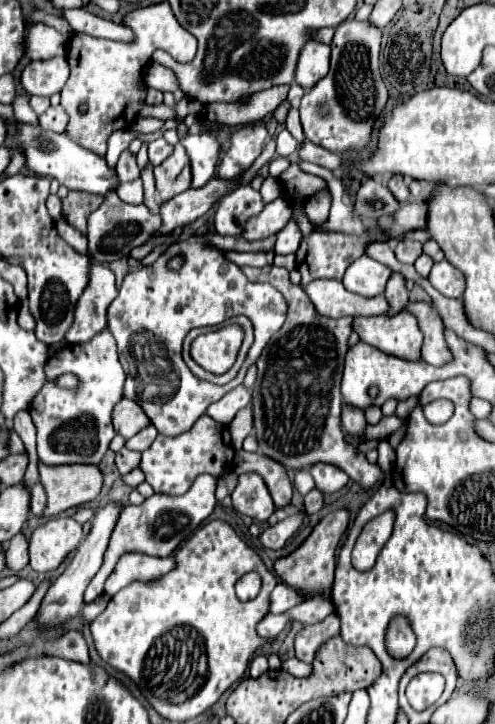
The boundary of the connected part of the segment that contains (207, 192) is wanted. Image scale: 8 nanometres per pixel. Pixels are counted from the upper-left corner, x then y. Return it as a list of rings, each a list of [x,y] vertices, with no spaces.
[[[212,178],[206,186],[190,188],[184,194],[178,194],[176,198],[172,198],[172,202],[164,202],[160,208],[162,226],[150,236],[150,240],[166,236],[180,226],[192,224],[196,218],[206,214],[208,208],[218,202],[218,198],[222,198],[224,194],[238,188],[240,186],[238,180],[240,178],[232,178],[232,180]]]

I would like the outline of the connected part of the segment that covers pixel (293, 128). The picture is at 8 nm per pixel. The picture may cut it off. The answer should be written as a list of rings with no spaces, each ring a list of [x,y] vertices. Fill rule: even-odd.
[[[291,108],[289,110],[285,125],[286,129],[292,134],[292,136],[298,141],[298,143],[302,143],[302,141],[304,140],[304,133],[297,109]]]

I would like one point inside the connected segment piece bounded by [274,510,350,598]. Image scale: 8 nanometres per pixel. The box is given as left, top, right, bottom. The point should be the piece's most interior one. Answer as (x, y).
(310, 569)

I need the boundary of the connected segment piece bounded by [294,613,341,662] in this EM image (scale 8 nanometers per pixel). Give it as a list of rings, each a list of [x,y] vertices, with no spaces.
[[[332,613],[326,620],[314,624],[314,626],[304,626],[294,638],[296,658],[302,662],[312,662],[316,648],[320,644],[324,644],[328,638],[332,638],[334,634],[340,634],[340,625],[339,616]]]

